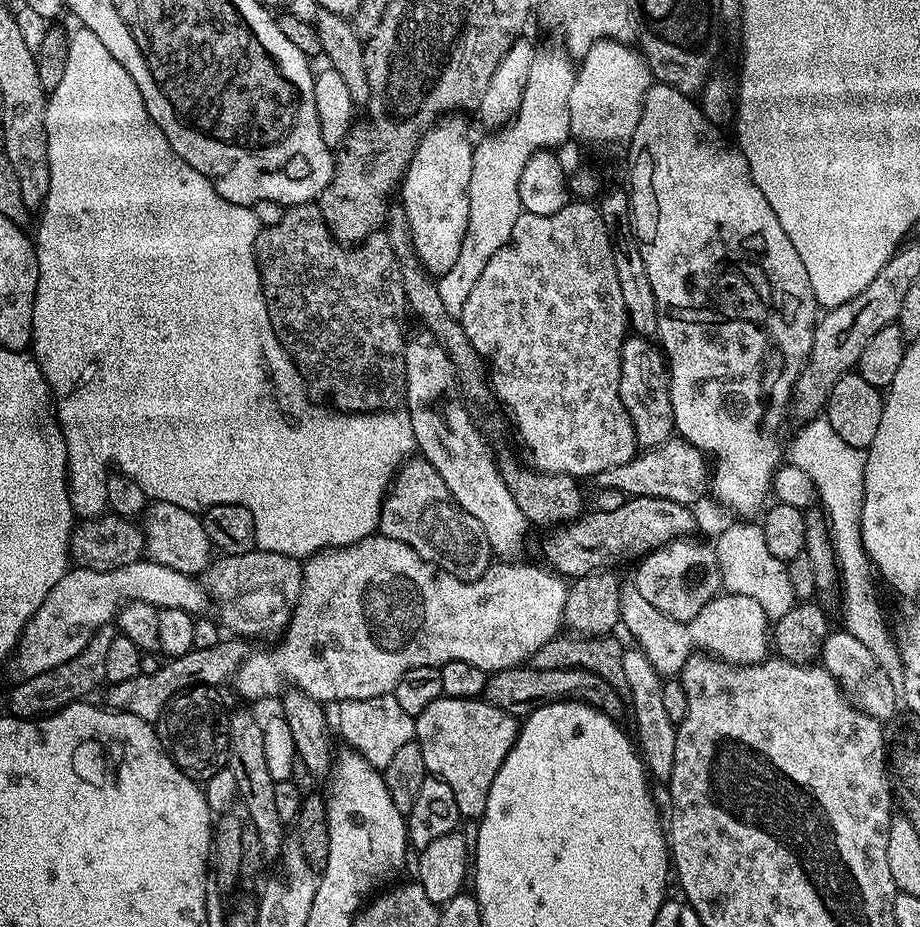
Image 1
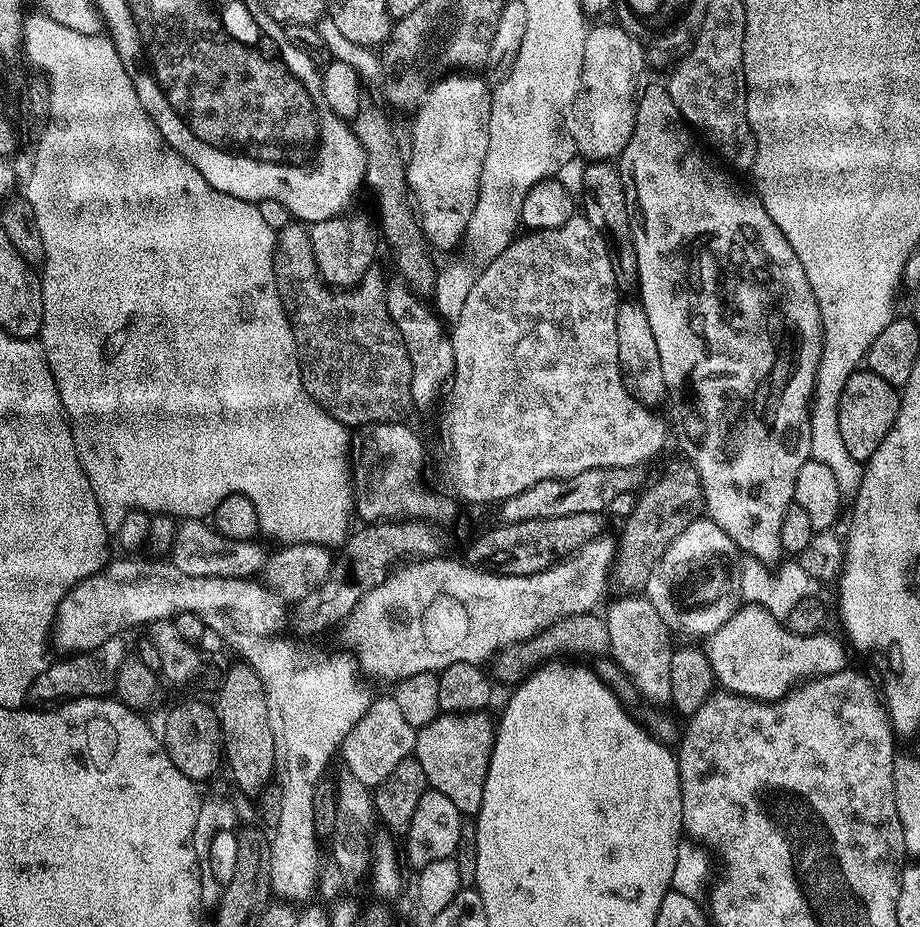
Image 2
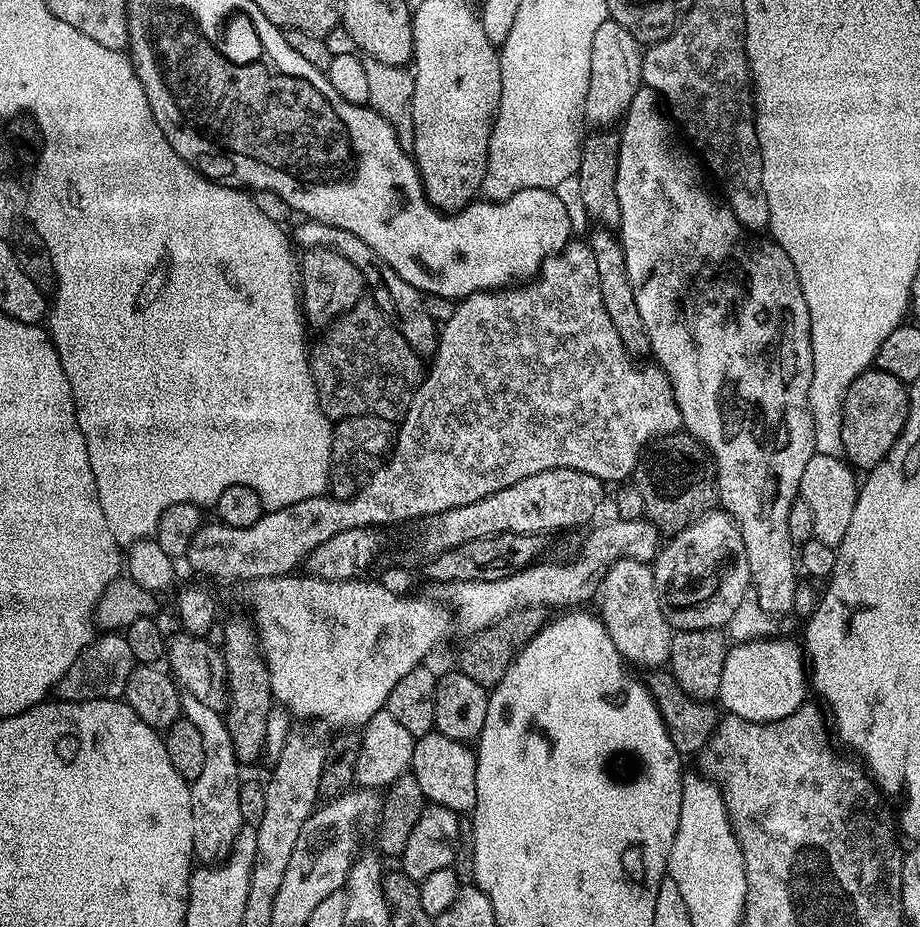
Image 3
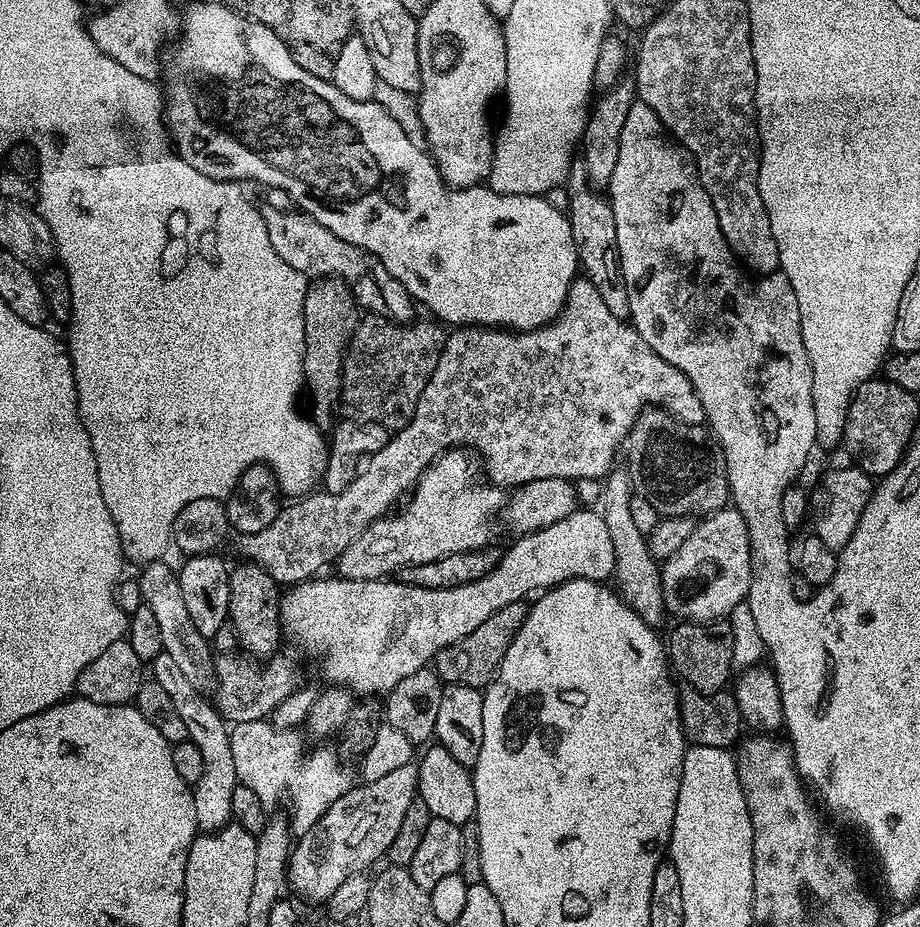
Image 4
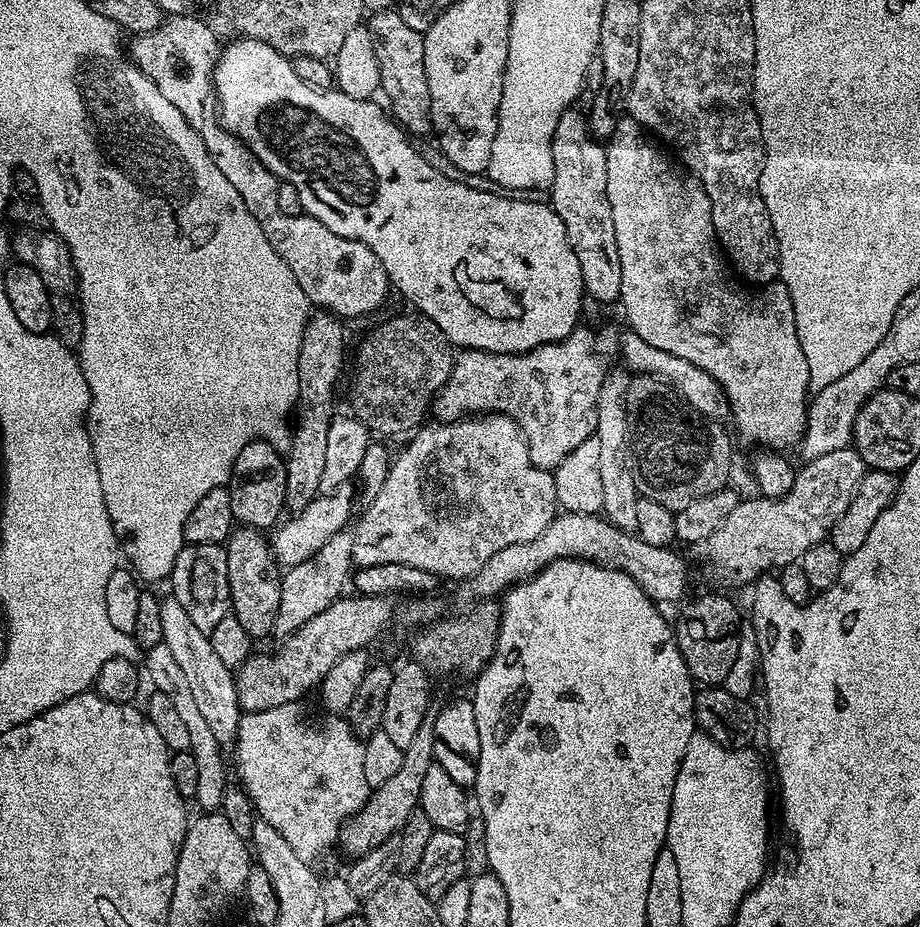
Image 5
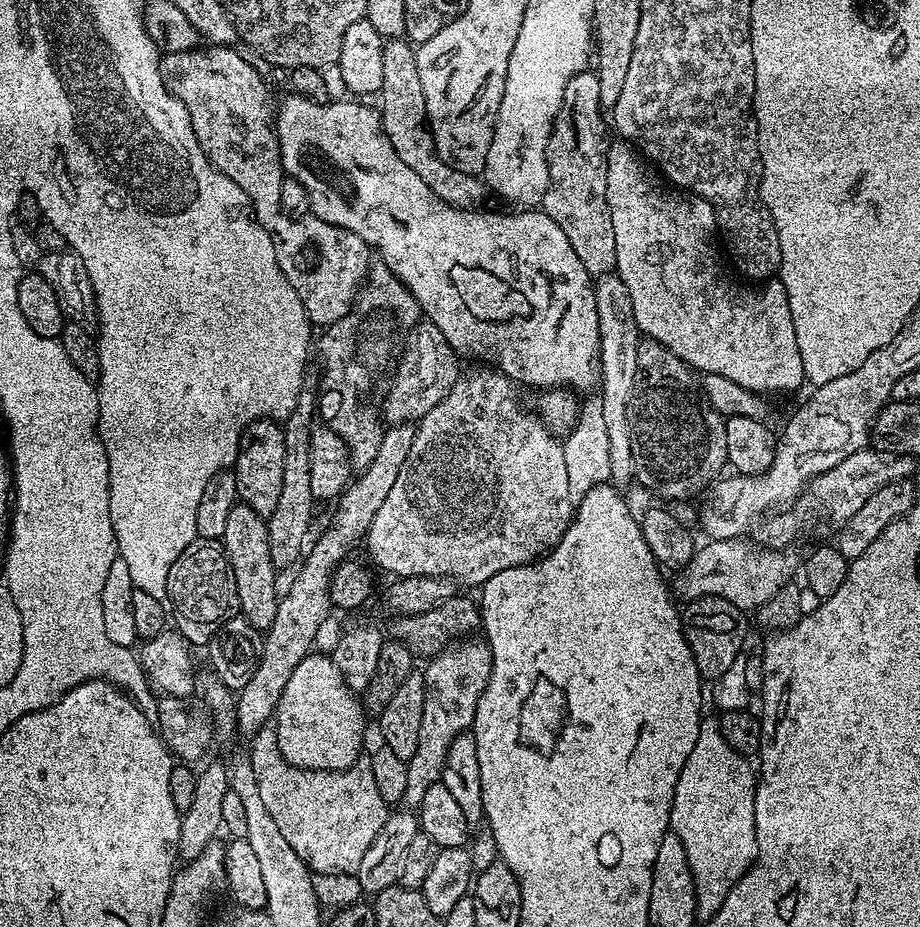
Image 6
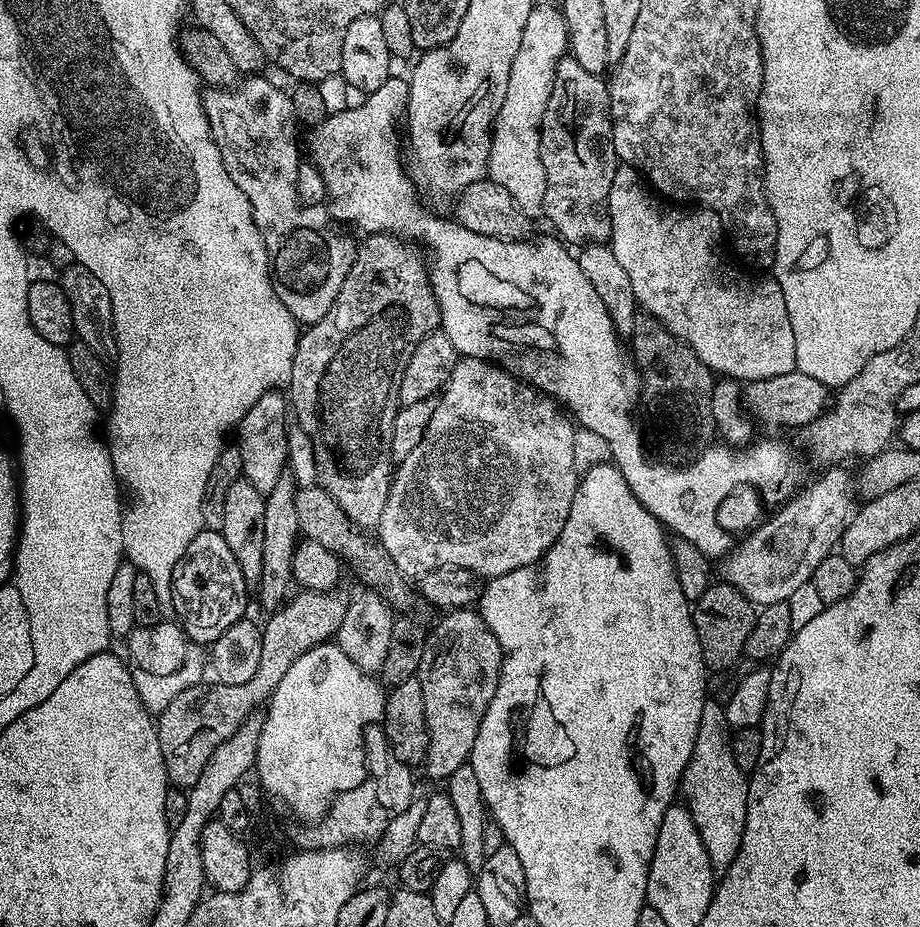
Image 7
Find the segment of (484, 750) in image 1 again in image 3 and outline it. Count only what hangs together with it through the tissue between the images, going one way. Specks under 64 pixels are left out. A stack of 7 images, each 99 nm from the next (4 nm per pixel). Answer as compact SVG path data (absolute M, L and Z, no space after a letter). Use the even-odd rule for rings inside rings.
M433 730L417 739L410 775L418 782L428 804L437 804L457 814L471 813L478 804L475 751L454 738L446 738L446 734Z

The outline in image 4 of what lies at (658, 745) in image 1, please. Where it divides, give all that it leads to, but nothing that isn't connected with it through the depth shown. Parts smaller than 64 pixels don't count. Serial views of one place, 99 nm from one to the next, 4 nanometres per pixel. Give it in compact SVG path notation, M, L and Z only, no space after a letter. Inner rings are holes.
M616 466L602 484L602 515L606 530L610 530L610 542L614 542L616 571L614 584L625 602L650 625L660 626L666 617L664 588L660 585L661 565L652 557L649 541L639 532L630 515L630 500L634 495L632 478L627 467Z

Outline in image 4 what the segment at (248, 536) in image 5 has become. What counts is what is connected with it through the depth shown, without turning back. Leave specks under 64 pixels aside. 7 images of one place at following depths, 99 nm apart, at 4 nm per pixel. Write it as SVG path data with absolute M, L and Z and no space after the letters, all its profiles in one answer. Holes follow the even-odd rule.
M240 562L228 573L230 582L230 606L228 619L236 631L236 643L247 655L258 661L269 660L277 655L276 648L282 641L280 627L280 597L281 585L262 566L251 562Z

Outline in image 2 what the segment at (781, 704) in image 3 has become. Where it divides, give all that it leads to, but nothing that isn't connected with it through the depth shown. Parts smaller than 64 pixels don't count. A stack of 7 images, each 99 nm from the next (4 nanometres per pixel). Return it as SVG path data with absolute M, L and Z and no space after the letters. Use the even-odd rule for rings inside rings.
M757 604L741 605L705 643L716 681L723 691L768 703L780 700L806 680L845 671L845 643L830 632L795 635L770 611Z

